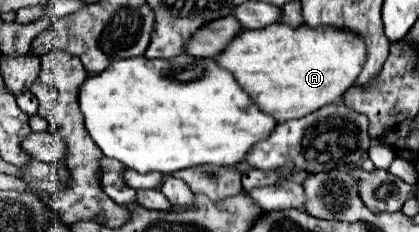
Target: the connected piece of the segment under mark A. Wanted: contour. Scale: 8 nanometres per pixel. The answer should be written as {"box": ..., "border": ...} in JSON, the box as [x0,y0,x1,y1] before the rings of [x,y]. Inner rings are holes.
{"box":[215,24,367,122],"border":[[[271,24],[259,30],[243,30],[215,60],[233,72],[237,82],[247,90],[251,100],[267,114],[275,116],[277,122],[291,118],[303,118],[327,104],[337,102],[343,94],[355,84],[355,78],[361,74],[361,68],[367,60],[367,48],[363,38],[345,28],[335,26],[289,26],[289,24]]]}

